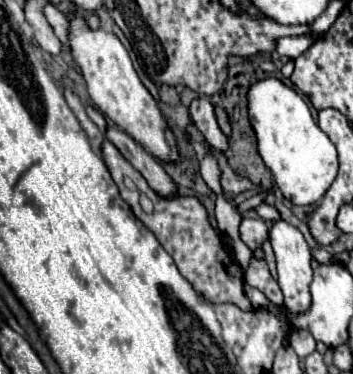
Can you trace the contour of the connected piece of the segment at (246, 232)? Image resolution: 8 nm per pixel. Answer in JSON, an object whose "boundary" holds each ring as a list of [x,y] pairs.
{"boundary":[[[244,217],[240,223],[240,239],[250,247],[262,247],[262,241],[268,237],[268,227],[264,225],[262,219],[250,219]]]}

